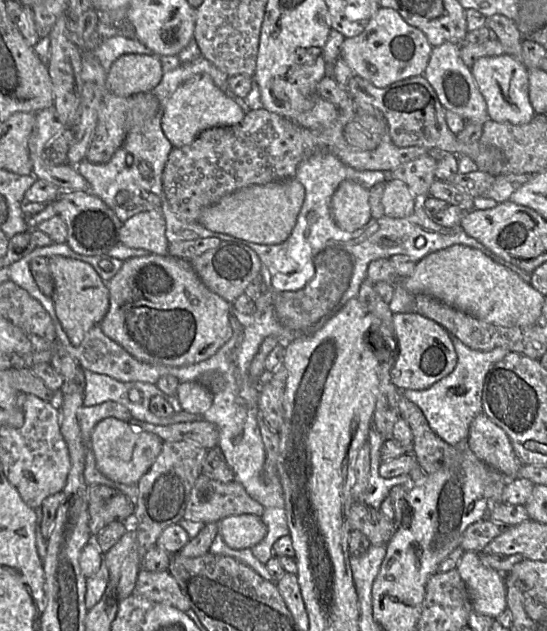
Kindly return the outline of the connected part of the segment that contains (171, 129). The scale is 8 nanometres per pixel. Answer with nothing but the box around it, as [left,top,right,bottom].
[161,74,245,148]

